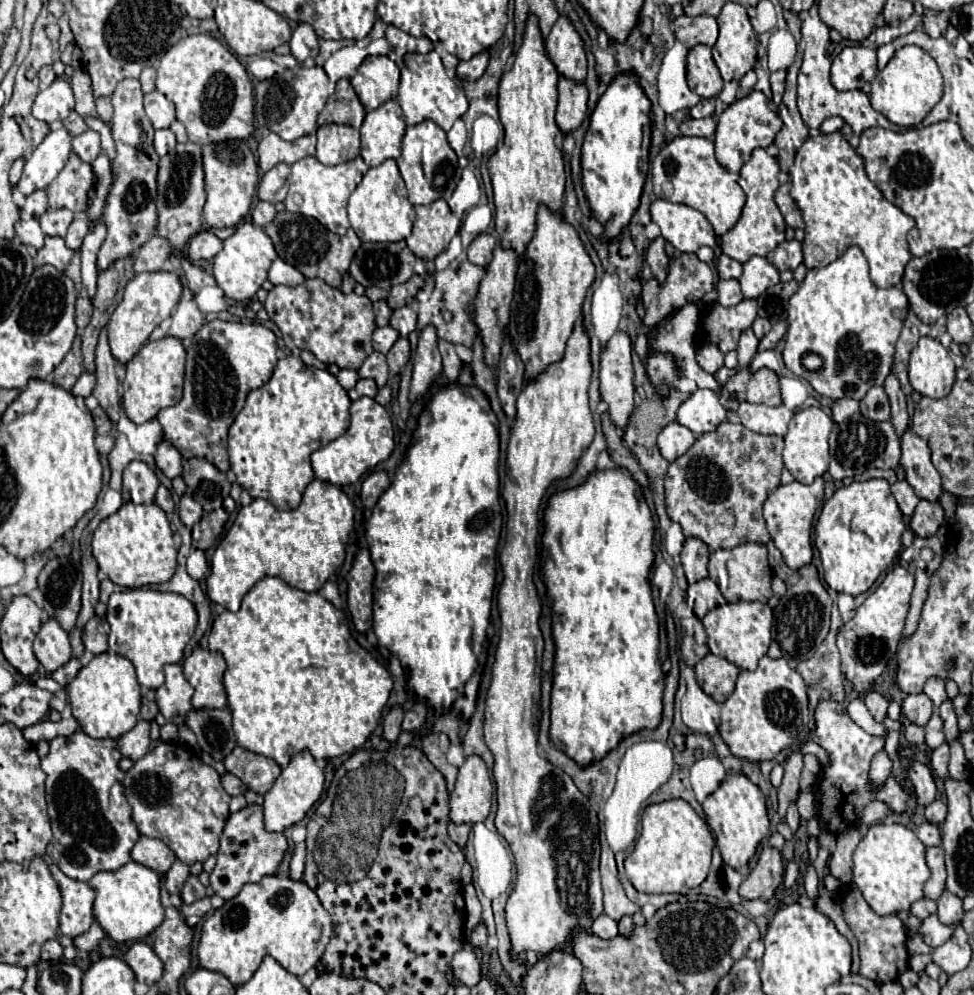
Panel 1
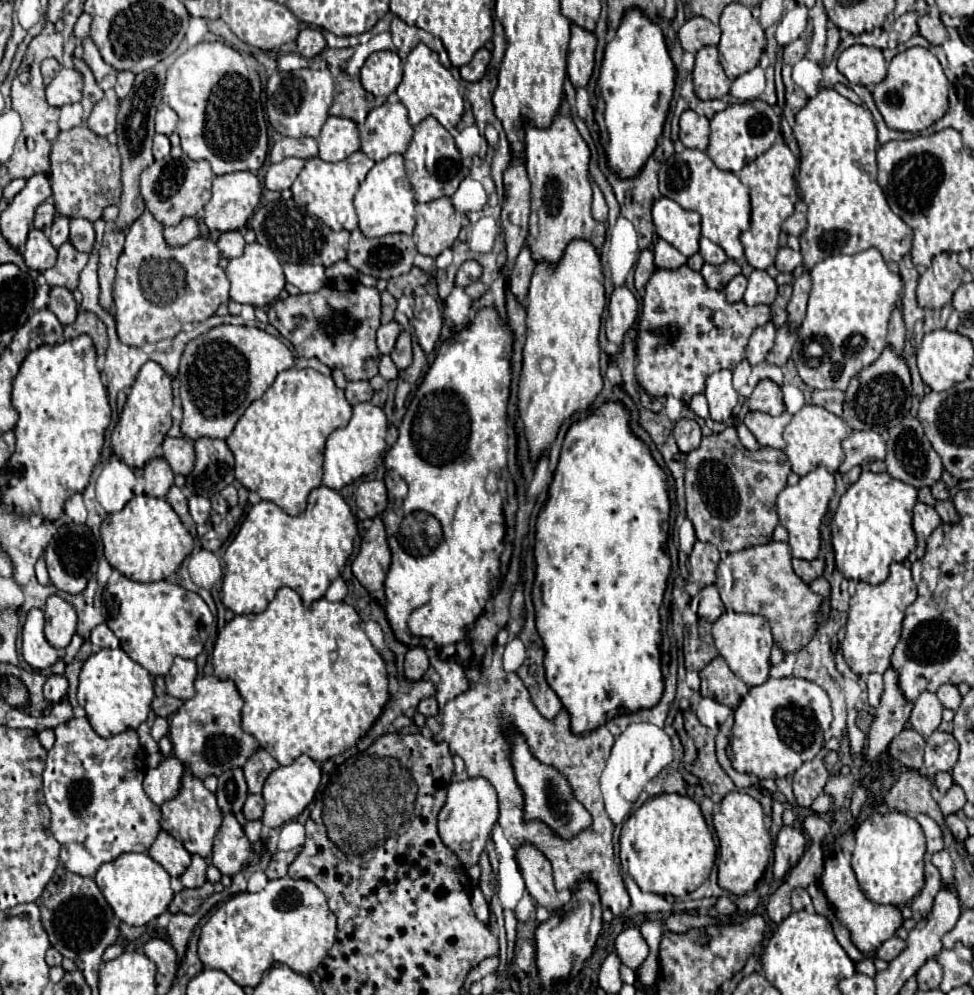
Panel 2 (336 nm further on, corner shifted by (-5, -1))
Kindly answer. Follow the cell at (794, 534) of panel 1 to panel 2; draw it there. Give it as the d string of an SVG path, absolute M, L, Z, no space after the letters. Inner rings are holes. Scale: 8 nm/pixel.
M818 466L810 474L802 476L796 486L786 486L778 494L778 516L780 516L780 526L788 530L788 544L792 548L794 558L802 560L814 560L820 552L820 522L828 510L828 502L834 494L834 476Z

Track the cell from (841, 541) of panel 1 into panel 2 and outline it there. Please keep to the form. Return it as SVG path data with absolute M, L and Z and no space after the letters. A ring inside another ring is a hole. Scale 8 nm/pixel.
M864 470L846 494L840 498L832 518L832 546L838 572L854 582L880 584L888 578L892 562L904 562L916 548L912 530L912 508L918 502L918 490L910 484L890 478L890 474L874 474Z

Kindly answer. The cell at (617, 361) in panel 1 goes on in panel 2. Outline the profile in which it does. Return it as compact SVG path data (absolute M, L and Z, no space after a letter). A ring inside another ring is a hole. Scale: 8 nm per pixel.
M614 288L610 304L608 304L608 318L606 318L606 336L612 344L622 350L624 334L632 328L638 316L638 302L628 288Z

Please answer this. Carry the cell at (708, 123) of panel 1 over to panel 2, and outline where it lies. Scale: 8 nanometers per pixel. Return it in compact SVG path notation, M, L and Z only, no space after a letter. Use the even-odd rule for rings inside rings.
M692 110L680 116L680 140L686 148L706 150L710 142L710 120Z

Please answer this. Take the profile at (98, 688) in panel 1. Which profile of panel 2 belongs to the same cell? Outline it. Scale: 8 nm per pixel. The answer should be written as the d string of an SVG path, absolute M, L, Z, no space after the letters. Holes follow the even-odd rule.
M104 648L98 654L92 654L80 670L78 704L86 710L88 722L102 738L110 738L126 730L136 730L148 718L152 698L152 676L120 648Z

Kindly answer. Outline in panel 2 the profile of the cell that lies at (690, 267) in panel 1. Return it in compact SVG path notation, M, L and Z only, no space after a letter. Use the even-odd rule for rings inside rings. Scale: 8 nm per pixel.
M732 260L720 264L720 266L712 266L712 264L704 264L700 274L704 276L704 282L708 284L708 288L712 290L722 290L736 274L740 274L740 266Z

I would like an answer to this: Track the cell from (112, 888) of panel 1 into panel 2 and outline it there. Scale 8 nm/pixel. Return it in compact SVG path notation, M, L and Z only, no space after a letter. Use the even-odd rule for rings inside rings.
M136 852L122 854L116 860L102 864L94 880L102 890L106 902L112 906L116 918L130 926L146 926L160 914L168 912L168 906L172 902L170 874L148 854L136 854Z

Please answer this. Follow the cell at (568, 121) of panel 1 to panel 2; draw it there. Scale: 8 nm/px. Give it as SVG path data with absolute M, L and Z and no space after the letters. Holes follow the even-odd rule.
M572 26L570 50L568 50L568 78L574 88L586 88L594 70L596 36L580 26Z

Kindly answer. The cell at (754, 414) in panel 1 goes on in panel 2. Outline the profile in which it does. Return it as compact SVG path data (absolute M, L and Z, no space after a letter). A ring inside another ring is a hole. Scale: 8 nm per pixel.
M748 412L744 418L744 424L750 428L750 432L756 436L756 440L762 446L770 446L770 448L784 448L784 440L782 440L782 430L784 426L792 420L790 414L780 414L780 416L770 416L770 414L762 414L762 412Z

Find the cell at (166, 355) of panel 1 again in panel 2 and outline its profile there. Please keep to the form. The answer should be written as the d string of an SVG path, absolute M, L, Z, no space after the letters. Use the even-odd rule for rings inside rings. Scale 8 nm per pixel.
M148 360L138 372L132 390L128 394L126 406L120 414L120 422L112 432L114 454L118 454L122 462L126 462L132 468L142 468L148 460L152 460L162 440L166 438L166 432L172 426L172 416L170 416L172 406L174 406L172 378L162 370L162 366L158 366L158 362Z

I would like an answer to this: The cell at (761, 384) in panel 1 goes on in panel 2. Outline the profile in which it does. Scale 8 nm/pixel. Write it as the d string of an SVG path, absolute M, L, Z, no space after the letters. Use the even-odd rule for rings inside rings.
M772 380L758 382L752 396L748 398L748 406L750 410L760 410L770 416L780 416L784 412L784 400L782 400L780 386Z

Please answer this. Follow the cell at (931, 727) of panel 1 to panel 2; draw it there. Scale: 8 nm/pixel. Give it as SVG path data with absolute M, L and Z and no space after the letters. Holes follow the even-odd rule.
M936 730L930 738L926 738L924 748L924 768L928 776L938 772L950 772L958 760L958 742L952 734Z

